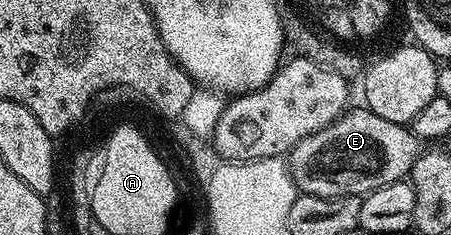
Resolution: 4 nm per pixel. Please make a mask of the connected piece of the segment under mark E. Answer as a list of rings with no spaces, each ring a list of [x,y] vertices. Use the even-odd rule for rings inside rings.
[[[369,108],[353,109],[329,123],[329,127],[301,139],[301,143],[291,149],[289,168],[300,194],[362,198],[410,174],[421,152],[419,138],[408,126],[389,123],[389,119],[373,115]]]

